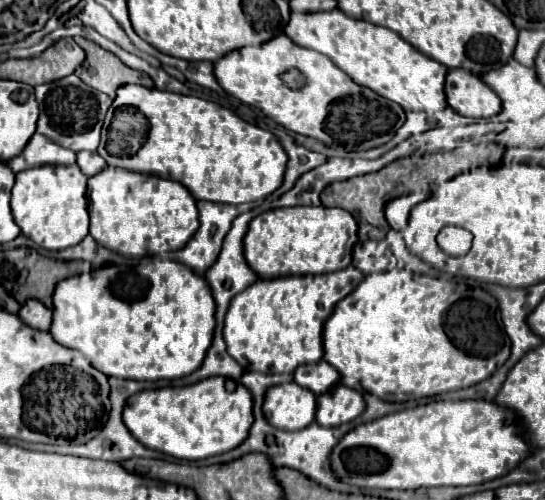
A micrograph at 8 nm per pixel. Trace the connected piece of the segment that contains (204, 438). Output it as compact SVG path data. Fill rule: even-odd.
M215 376L191 386L137 392L127 400L123 420L147 448L183 460L205 460L237 448L249 436L253 396L239 380Z

